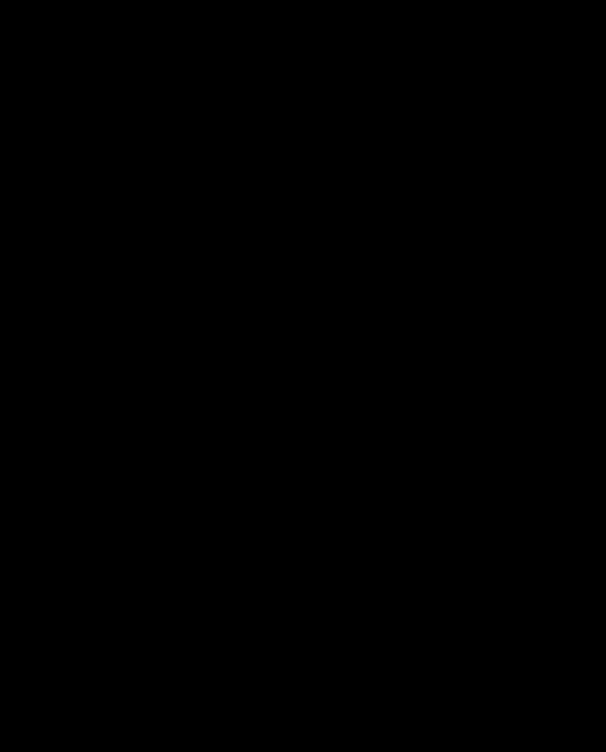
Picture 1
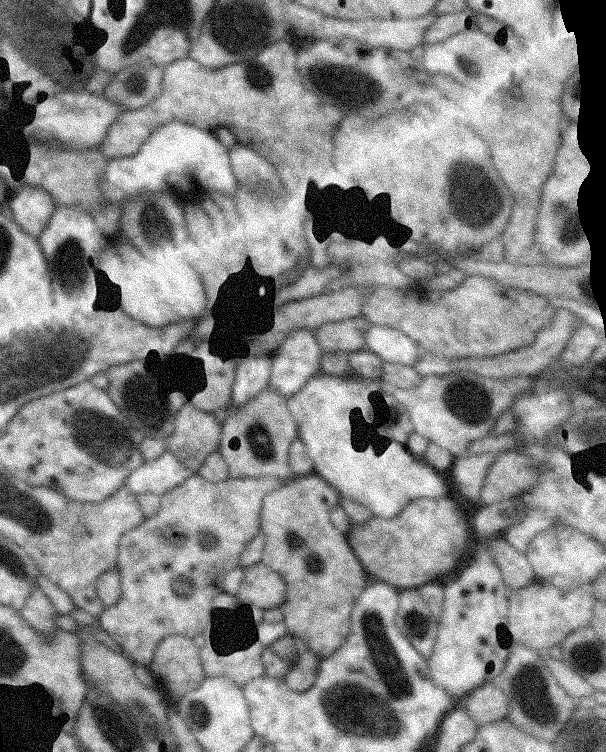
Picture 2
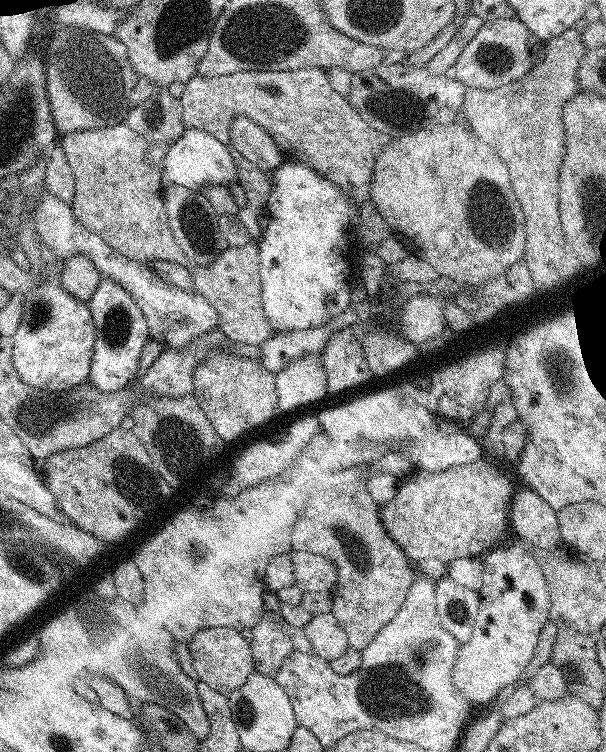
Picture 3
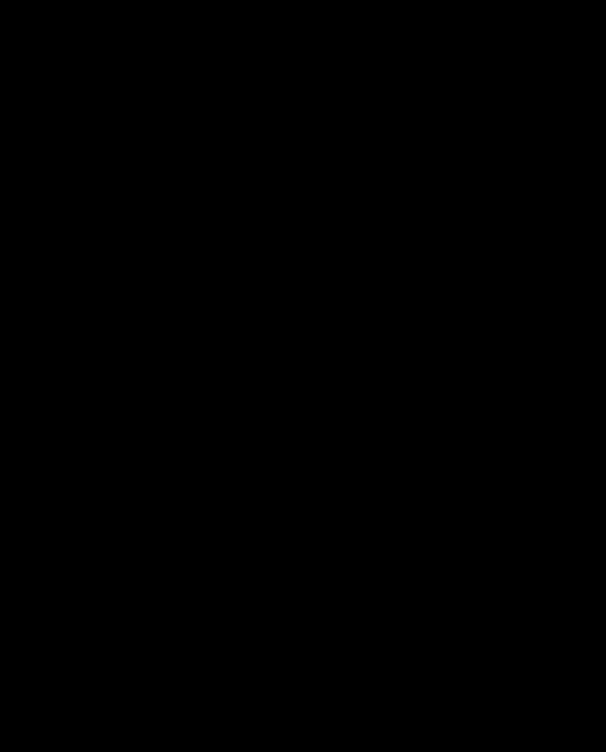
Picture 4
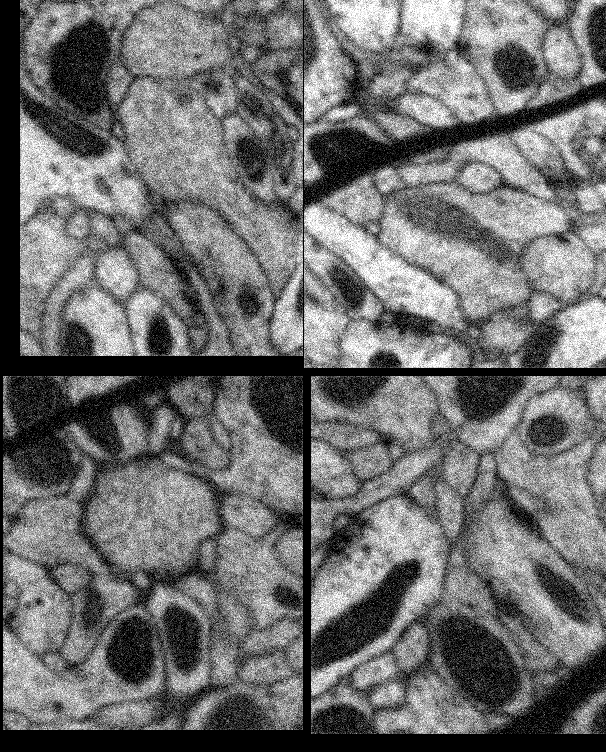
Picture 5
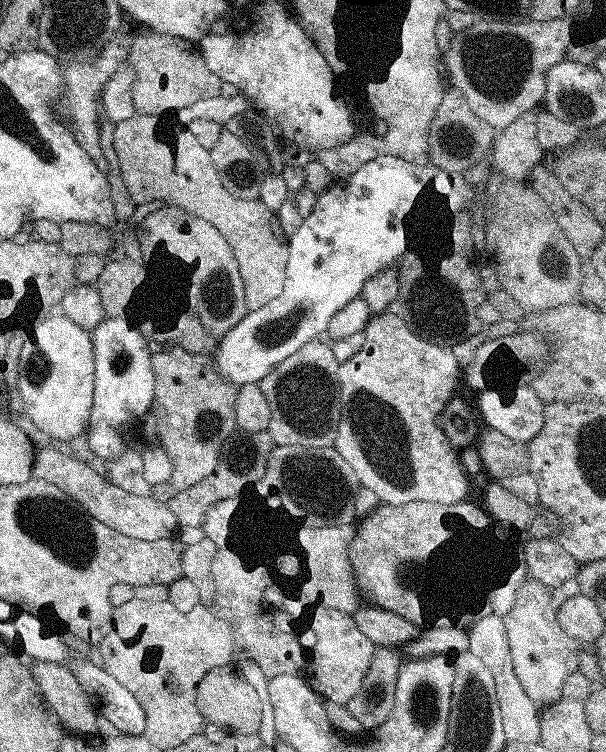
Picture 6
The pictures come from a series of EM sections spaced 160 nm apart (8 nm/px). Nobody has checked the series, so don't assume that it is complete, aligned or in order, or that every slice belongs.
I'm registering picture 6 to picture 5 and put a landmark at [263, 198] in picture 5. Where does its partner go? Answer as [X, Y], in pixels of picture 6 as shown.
[246, 217]

